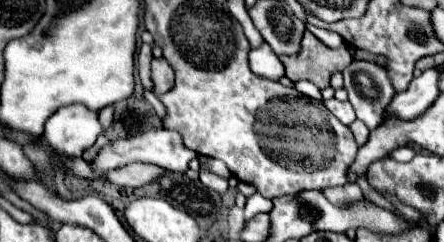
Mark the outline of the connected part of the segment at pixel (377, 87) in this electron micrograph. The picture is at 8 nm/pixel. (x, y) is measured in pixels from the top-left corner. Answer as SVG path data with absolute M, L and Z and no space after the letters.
M355 59L349 67L345 67L343 79L357 119L361 119L369 129L375 129L381 123L383 109L391 101L393 89L385 67L373 61Z

